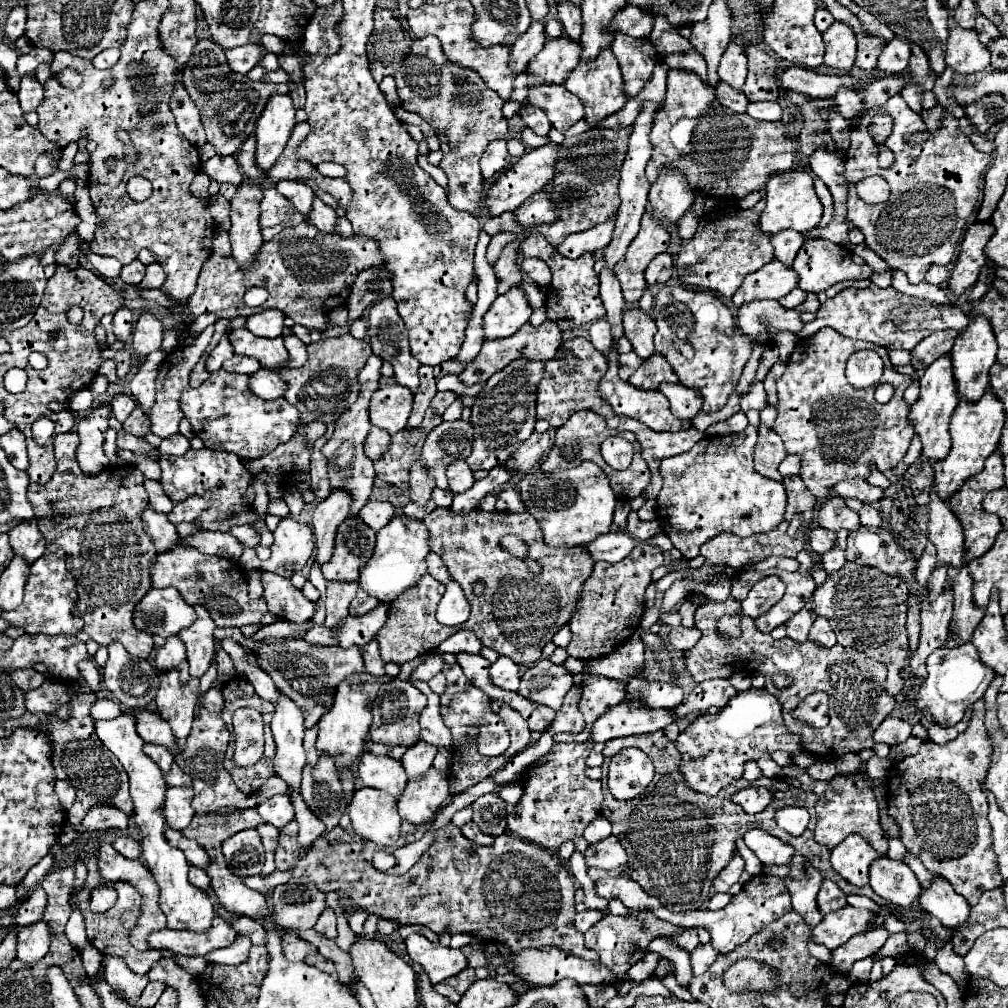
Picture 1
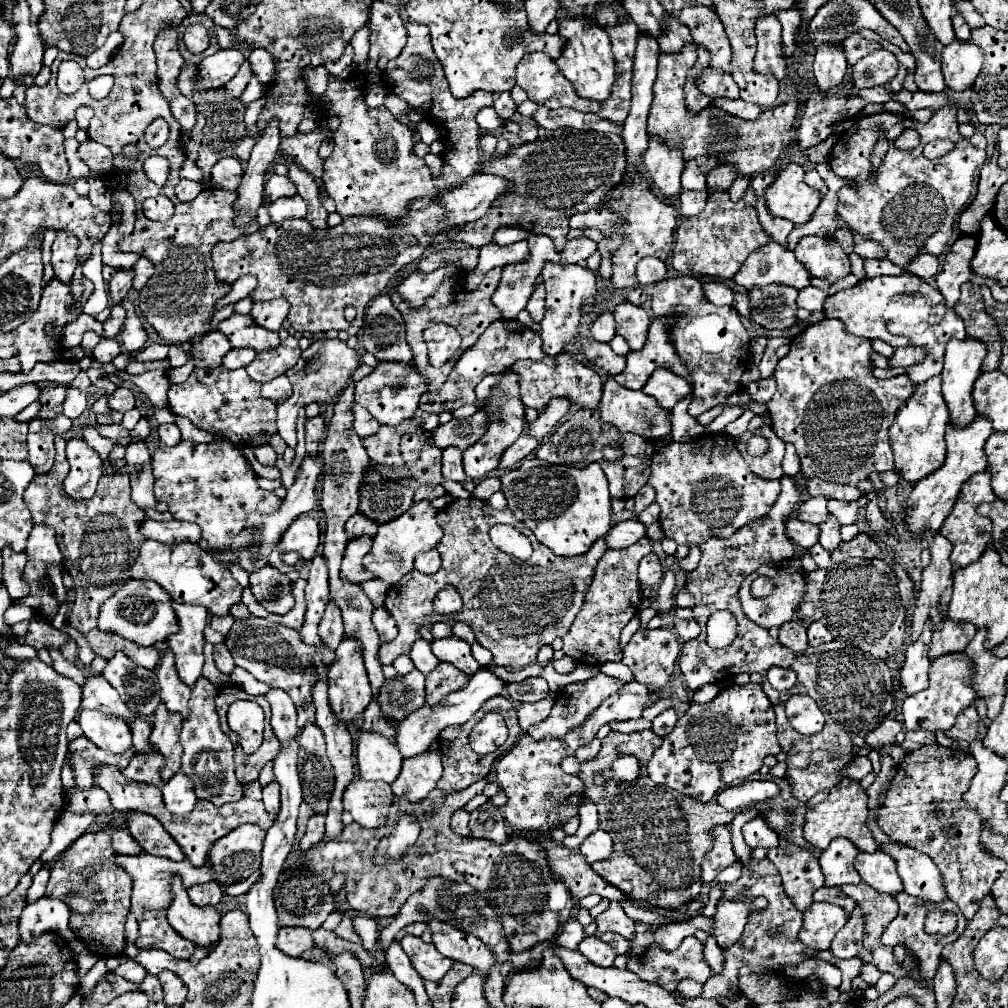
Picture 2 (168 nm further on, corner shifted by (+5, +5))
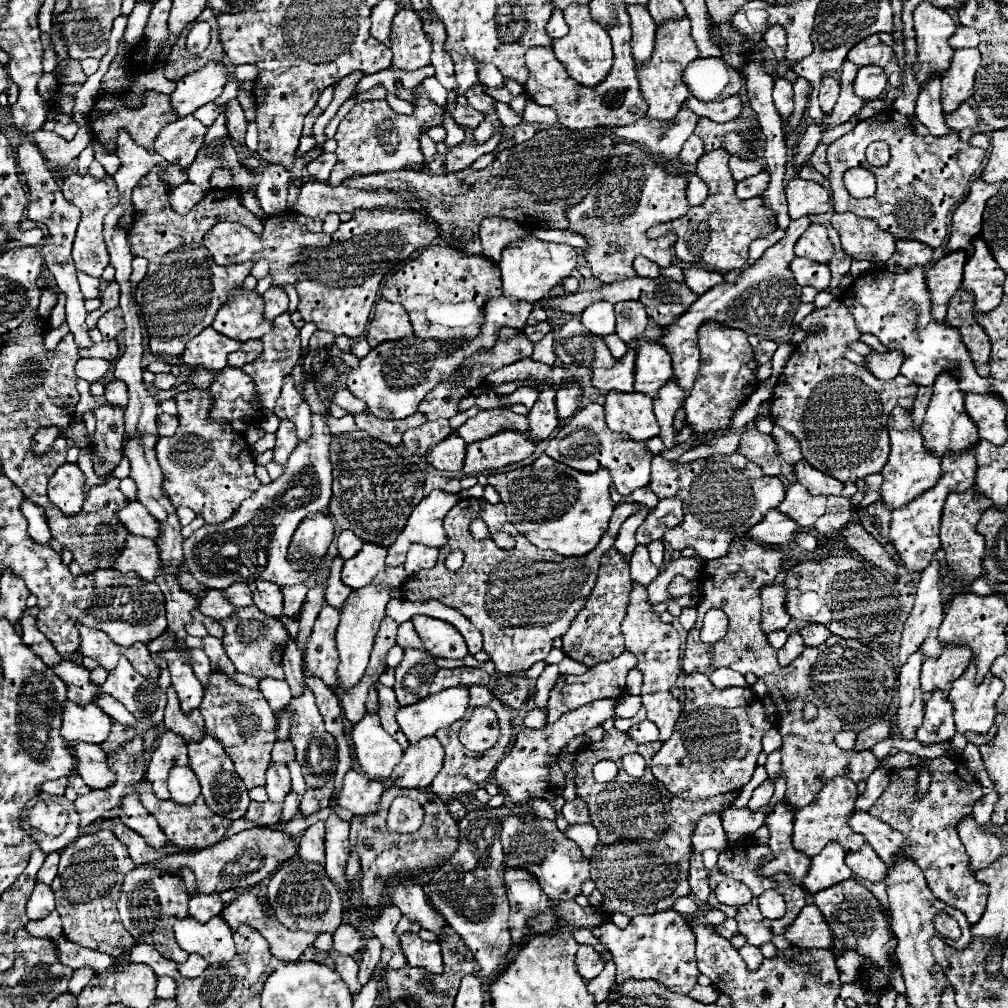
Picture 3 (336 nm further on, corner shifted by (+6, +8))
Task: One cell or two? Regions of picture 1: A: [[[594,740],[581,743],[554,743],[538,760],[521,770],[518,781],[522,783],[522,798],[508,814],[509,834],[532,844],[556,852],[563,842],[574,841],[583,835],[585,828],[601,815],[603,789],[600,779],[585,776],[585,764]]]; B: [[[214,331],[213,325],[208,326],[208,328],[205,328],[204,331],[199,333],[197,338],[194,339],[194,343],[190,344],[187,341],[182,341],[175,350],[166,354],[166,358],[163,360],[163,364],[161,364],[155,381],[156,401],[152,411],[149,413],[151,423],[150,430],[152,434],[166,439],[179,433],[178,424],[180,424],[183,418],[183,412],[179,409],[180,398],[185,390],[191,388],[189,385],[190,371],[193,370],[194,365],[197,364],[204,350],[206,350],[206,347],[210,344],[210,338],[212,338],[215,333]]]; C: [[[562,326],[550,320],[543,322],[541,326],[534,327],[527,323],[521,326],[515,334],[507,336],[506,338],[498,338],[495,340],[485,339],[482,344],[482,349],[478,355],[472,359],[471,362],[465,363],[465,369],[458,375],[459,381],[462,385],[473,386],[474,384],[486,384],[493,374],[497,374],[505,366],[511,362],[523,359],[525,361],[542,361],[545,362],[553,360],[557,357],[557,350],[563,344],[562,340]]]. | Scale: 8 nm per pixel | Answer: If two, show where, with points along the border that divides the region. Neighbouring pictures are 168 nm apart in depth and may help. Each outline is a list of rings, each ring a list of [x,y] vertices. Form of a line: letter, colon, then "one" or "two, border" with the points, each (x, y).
A: one
B: one
C: one

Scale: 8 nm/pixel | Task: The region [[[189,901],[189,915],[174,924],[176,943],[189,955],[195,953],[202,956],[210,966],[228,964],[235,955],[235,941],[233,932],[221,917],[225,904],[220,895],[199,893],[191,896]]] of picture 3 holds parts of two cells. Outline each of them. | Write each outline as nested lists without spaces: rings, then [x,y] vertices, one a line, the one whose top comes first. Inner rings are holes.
[[[217,893],[195,894],[189,901],[189,916],[201,923],[207,923],[213,916],[221,915],[225,907]]]
[[[189,915],[174,924],[176,943],[187,954],[198,954],[210,966],[228,964],[235,955],[233,932],[221,915],[207,923],[198,922]]]

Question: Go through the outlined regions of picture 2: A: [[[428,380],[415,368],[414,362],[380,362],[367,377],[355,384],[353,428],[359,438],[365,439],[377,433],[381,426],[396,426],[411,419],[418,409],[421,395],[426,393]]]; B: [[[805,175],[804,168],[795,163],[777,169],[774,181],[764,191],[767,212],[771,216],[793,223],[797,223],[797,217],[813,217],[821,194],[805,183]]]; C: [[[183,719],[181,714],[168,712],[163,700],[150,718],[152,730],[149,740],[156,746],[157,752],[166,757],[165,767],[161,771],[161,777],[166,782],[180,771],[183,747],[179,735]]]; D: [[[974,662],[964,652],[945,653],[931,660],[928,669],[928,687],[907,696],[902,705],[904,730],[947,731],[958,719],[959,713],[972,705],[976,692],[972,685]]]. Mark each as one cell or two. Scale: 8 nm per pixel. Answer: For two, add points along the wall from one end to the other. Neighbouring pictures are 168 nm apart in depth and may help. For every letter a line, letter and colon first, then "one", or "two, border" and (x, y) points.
A: two, border (356, 404), (361, 404), (382, 425)
B: one
C: one
D: one

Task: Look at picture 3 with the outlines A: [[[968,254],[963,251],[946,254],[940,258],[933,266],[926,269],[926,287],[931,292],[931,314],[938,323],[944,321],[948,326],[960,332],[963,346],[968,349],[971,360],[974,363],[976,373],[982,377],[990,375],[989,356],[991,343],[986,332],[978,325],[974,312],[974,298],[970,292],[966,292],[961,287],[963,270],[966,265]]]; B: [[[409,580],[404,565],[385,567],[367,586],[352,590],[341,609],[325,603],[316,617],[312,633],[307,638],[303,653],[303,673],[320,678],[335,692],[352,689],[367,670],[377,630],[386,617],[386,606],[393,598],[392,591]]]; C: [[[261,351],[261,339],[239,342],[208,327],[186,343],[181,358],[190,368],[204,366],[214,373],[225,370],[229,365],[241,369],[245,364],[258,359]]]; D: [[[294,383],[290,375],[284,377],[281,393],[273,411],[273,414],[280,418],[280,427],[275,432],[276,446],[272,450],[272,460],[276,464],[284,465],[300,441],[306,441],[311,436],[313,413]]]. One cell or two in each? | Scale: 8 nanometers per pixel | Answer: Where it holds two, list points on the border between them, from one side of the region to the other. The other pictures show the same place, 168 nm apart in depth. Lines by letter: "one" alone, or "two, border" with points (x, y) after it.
A: two, border (961, 287), (947, 302), (944, 320)
B: two, border (339, 609), (339, 620), (334, 635), (336, 652), (339, 658), (336, 663), (338, 691)
C: two, border (241, 342), (239, 347), (227, 357), (228, 365)
D: two, border (280, 421), (285, 418), (288, 419), (295, 427), (295, 434), (301, 440)

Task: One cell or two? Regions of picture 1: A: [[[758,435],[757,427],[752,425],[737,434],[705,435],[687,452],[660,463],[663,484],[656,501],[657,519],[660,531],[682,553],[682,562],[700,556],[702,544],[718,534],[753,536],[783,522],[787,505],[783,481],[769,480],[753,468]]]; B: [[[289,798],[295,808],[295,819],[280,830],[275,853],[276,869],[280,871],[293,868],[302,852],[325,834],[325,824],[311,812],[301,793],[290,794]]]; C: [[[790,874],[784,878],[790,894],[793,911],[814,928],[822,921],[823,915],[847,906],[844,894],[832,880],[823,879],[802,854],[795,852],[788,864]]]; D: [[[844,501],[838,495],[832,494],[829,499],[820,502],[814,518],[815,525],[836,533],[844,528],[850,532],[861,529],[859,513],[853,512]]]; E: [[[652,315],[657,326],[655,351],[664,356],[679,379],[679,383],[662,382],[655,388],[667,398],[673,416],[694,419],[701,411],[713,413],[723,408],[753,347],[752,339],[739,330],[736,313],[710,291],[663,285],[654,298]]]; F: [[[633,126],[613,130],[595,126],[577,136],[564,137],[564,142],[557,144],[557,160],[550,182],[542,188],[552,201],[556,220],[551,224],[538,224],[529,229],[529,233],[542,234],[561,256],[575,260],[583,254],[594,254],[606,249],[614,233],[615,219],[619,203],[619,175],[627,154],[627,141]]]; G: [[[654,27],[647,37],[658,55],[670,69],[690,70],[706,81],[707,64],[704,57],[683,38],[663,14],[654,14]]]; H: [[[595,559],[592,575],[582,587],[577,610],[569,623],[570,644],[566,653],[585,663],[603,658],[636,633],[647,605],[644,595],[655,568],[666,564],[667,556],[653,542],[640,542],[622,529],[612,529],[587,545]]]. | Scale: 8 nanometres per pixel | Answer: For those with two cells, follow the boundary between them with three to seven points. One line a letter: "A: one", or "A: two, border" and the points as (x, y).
A: one
B: two, border (295, 819), (298, 824), (296, 841), (303, 850)
C: two, border (823, 879), (816, 897), (817, 907), (823, 914)
D: one
E: two, border (679, 383), (694, 388), (699, 393), (702, 398), (702, 410)
F: two, border (615, 214), (589, 229), (570, 233), (554, 246)
G: two, border (692, 48), (670, 53), (662, 58)
H: two, border (637, 541), (620, 561), (595, 561)

